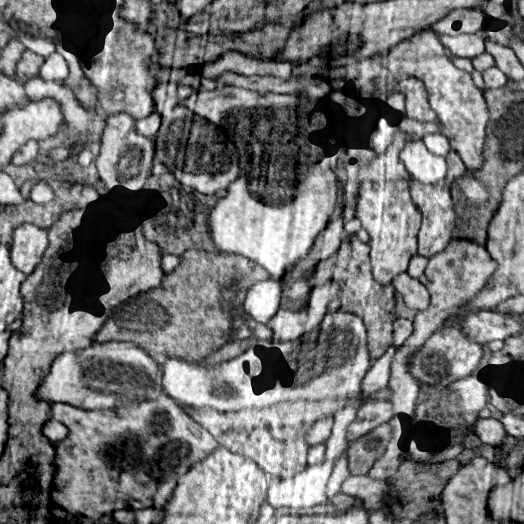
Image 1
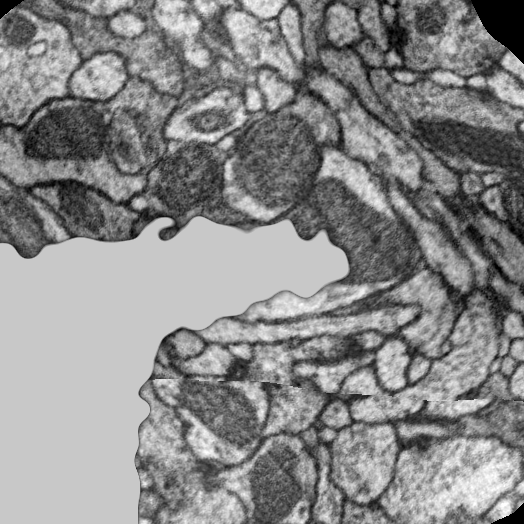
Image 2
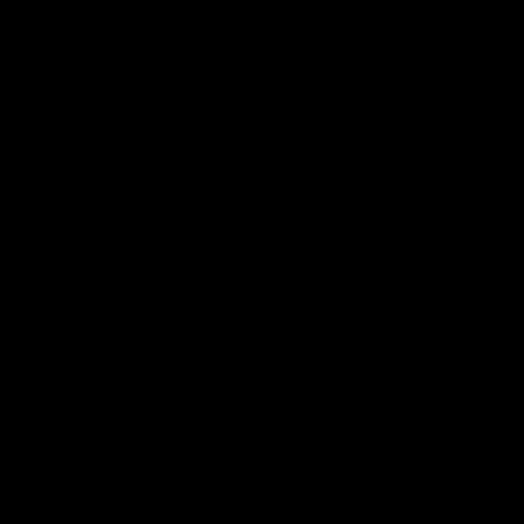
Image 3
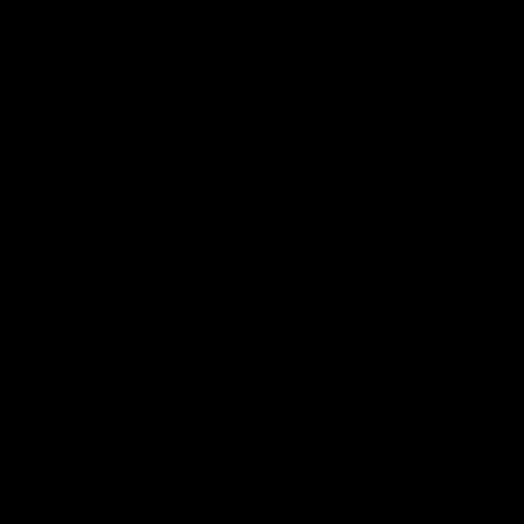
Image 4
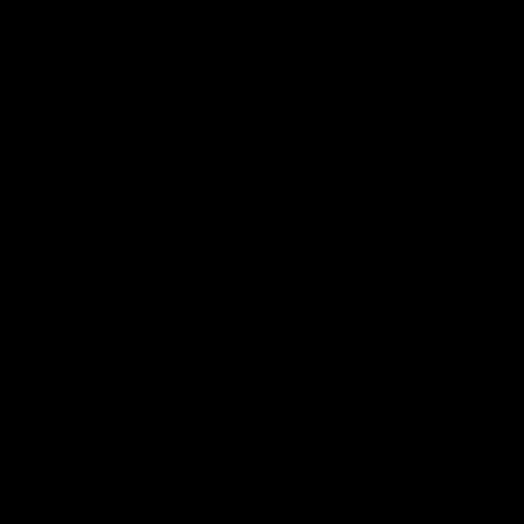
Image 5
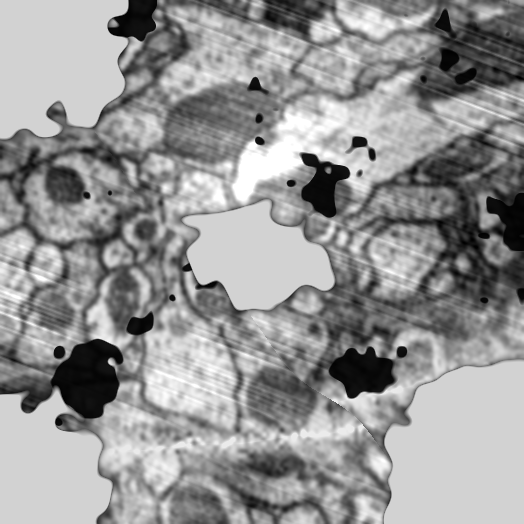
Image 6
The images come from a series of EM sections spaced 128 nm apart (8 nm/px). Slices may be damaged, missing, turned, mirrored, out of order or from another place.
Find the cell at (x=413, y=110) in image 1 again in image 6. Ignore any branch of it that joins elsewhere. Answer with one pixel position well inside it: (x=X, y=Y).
(x=432, y=203)

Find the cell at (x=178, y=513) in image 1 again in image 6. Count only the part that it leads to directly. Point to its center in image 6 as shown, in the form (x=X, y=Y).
(x=204, y=522)

